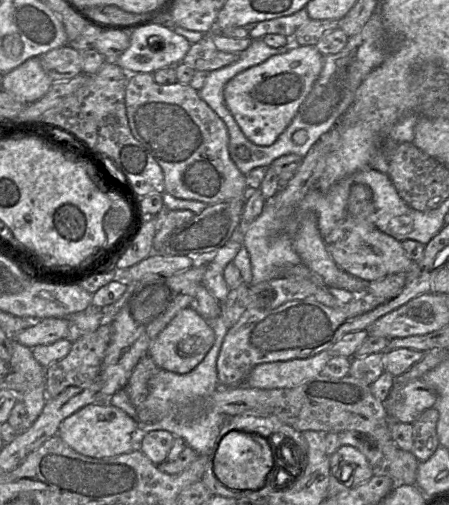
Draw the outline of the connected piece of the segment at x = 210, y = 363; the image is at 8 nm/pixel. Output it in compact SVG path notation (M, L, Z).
M221 315L206 320L214 331L215 341L204 359L192 371L186 374L174 373L159 368L149 356L143 356L134 367L125 385L140 421L161 422L161 424L143 428L142 433L152 430L169 431L175 437L183 438L186 446L191 447L197 455L212 455L220 440L221 428L228 418L212 410L205 410L202 413L198 404L200 399L208 398L219 388L216 362L228 330Z

